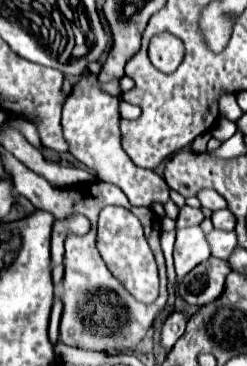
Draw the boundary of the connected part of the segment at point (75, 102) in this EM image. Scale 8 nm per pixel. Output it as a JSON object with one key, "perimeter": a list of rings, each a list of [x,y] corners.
{"perimeter":[[[86,74],[74,84],[70,96],[62,104],[62,132],[68,142],[68,152],[78,158],[86,168],[94,170],[102,182],[116,184],[134,206],[152,206],[152,202],[166,202],[170,198],[170,188],[156,172],[138,168],[120,144],[120,114],[118,114],[118,98],[102,92],[96,86],[96,76]]]}

